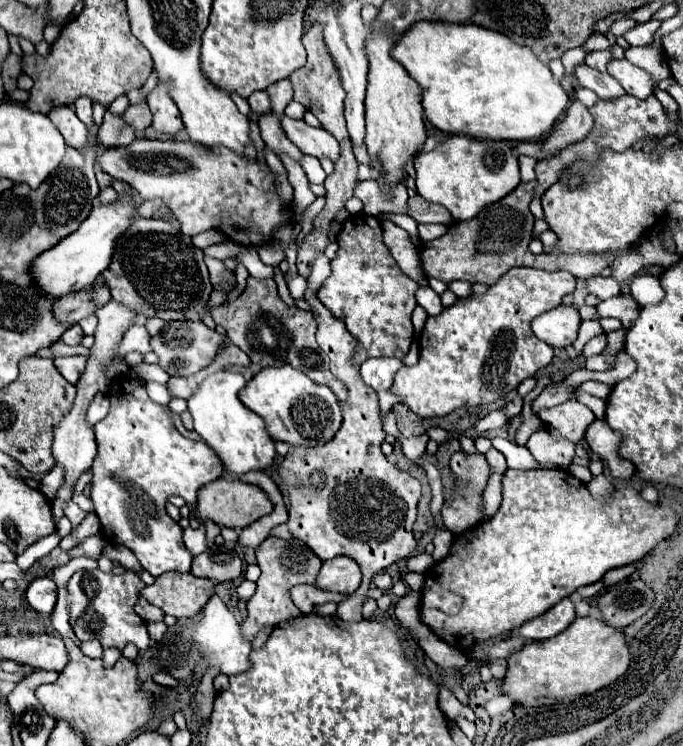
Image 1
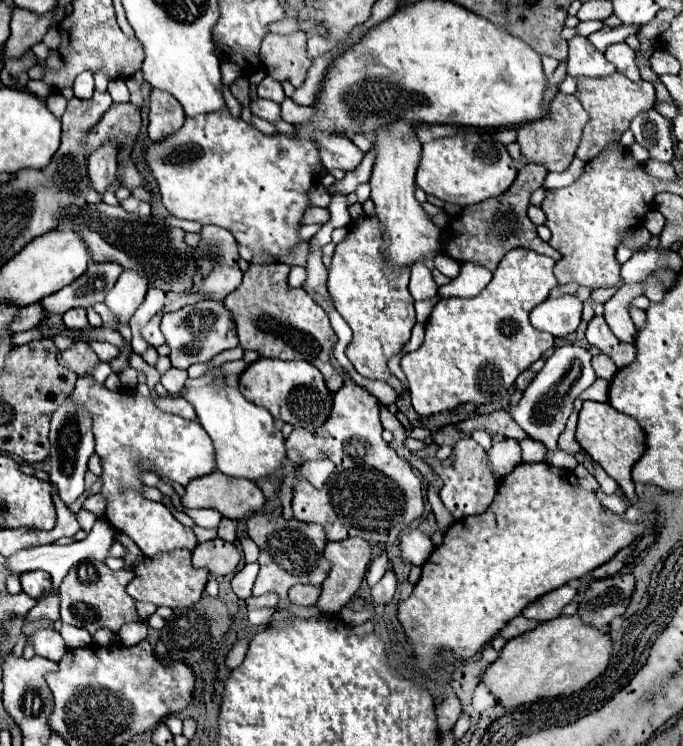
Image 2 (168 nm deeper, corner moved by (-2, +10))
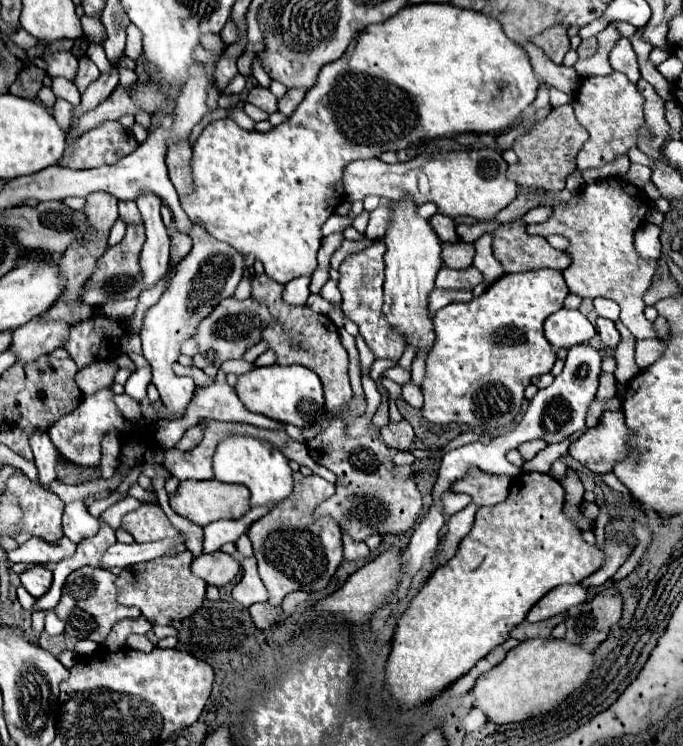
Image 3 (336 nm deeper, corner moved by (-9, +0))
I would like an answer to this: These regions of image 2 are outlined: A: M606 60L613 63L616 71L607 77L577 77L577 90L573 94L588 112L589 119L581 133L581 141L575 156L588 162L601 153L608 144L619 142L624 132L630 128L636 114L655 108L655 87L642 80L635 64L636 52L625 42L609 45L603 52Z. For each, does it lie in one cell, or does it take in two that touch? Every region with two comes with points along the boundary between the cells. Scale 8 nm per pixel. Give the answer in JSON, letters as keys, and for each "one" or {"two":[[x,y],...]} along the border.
{"A":{"two":[[617,69],[631,80],[641,80]]}}

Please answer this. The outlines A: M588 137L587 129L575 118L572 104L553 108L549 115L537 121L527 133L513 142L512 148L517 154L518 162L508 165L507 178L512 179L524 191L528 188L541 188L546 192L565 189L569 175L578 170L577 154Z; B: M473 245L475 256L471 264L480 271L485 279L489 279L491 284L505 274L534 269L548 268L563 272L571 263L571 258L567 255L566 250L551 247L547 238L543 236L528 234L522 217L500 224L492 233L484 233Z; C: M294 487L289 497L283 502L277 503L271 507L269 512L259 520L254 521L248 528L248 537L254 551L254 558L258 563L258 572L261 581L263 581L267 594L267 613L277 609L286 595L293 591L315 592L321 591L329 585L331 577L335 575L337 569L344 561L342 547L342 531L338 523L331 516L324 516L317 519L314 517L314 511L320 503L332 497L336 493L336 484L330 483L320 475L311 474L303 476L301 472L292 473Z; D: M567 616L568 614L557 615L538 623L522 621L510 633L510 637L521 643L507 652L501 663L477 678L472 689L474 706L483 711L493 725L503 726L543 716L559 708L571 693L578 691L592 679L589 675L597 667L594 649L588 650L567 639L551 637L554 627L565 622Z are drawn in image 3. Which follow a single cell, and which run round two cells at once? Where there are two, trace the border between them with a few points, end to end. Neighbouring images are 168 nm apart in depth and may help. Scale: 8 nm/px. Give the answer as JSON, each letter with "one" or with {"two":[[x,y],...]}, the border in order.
{"A":"one","B":{"two":[[491,233],[492,254],[506,273]]},"C":"one","D":{"two":[[551,637],[531,637],[521,641]]}}

